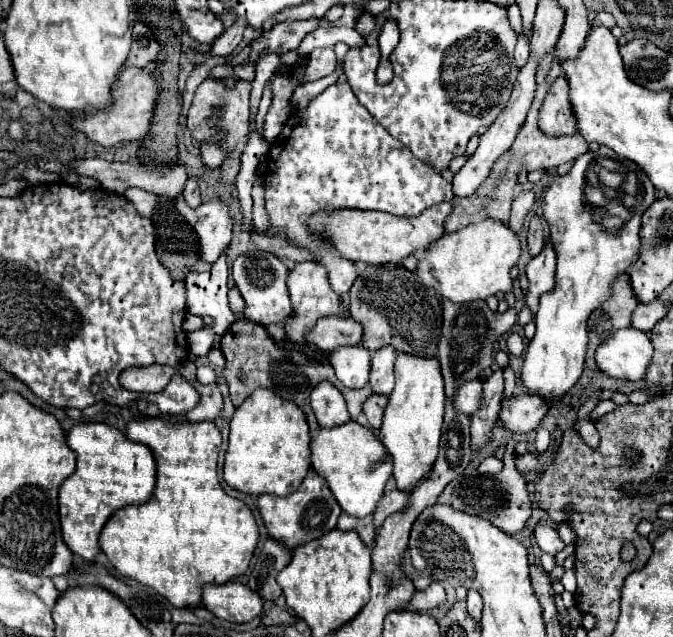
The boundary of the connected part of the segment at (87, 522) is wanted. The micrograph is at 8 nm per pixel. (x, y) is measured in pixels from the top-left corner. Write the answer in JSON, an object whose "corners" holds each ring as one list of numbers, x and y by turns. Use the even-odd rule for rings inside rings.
{"corners":[[75,424,67,432,67,446,77,454,77,470,59,488,59,520,67,548,93,560,99,554,99,532,109,516,127,504,145,504,155,488,153,452,139,442,131,442,109,424]]}

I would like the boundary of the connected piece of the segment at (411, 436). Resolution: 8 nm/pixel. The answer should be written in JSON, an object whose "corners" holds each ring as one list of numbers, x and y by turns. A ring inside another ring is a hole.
{"corners":[[397,356,395,362,395,388,389,394,389,402,379,428,379,440,393,462,393,478,397,490,413,492,425,476,433,470,433,460,439,452,439,438,445,412,445,392,439,362,435,358]]}

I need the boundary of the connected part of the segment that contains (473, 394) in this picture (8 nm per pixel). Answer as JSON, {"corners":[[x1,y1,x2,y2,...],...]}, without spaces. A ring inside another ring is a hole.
{"corners":[[477,378,457,388,457,392,453,394,453,408,457,408,457,412,461,414,471,416,481,406,481,400,483,400,483,382]]}

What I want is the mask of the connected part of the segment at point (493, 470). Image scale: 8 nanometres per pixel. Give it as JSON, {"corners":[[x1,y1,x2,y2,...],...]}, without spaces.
{"corners":[[485,458,481,464,479,464,479,472,481,474,497,474,497,472,501,472,501,468,503,468,503,462,501,460,497,460,497,458]]}

